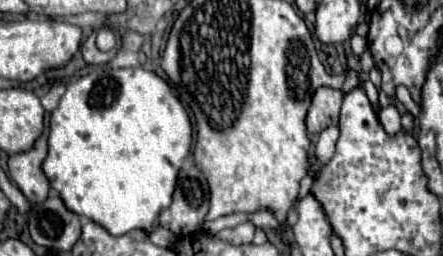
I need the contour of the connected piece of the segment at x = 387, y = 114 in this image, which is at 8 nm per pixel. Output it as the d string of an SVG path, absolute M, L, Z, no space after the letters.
M393 104L379 110L379 120L381 120L383 128L387 128L389 134L397 134L401 130L401 114L399 114L397 106L393 106Z

